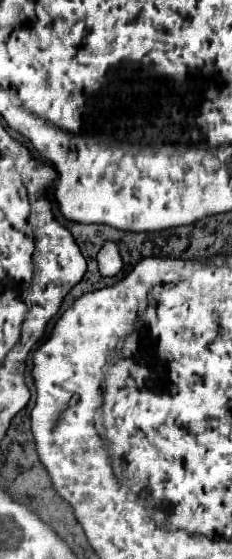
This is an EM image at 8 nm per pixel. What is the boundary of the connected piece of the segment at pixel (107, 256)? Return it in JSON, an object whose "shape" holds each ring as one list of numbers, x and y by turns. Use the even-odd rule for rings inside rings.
{"shape":[[103,245,101,251,97,253,97,265,99,265,99,273,105,277,117,275,121,269,121,255,117,245]]}

